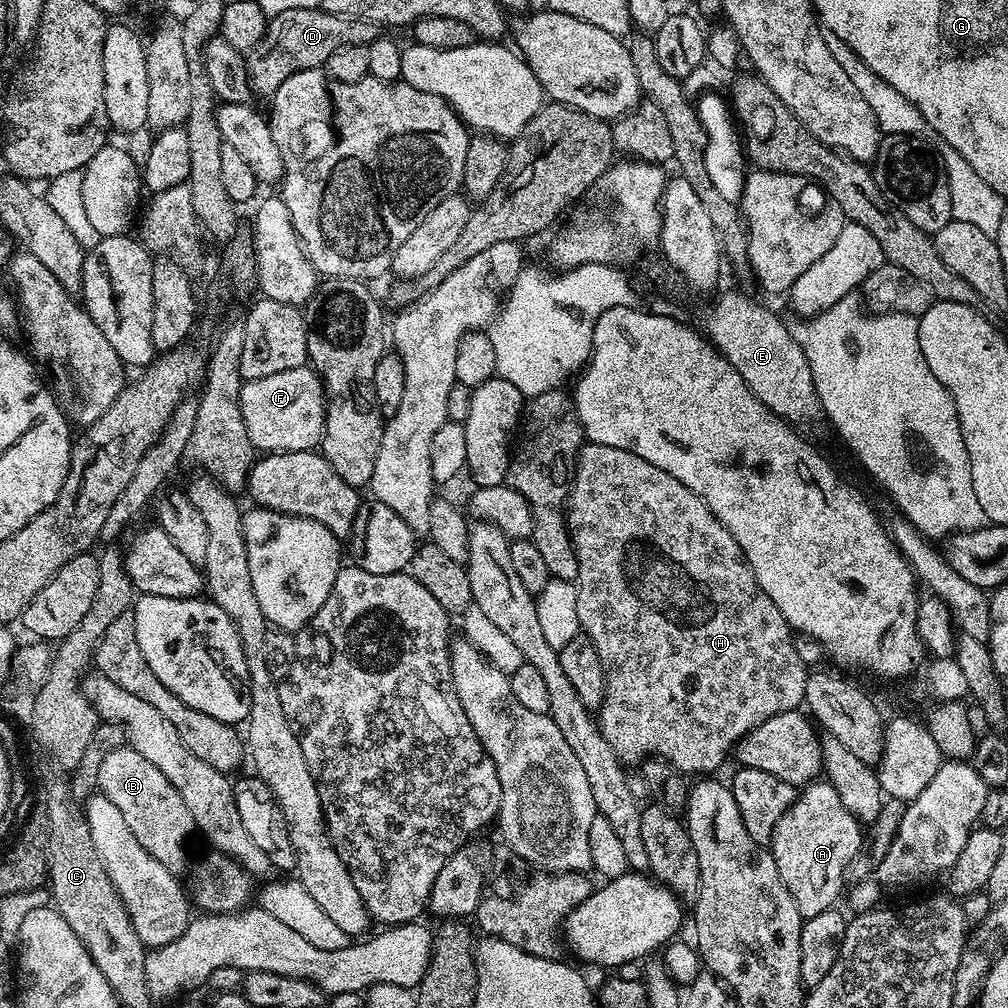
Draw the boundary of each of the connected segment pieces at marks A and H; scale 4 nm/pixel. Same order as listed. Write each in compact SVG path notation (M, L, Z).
M827 782L807 785L797 795L790 810L778 818L770 851L778 866L778 874L786 890L790 890L790 898L794 898L794 906L798 906L801 916L807 918L822 914L822 910L837 903L840 891L841 896L845 891L850 862L860 849L861 835L860 821L846 810L846 806L842 806L838 790Z
M588 442L576 457L566 519L578 558L578 574L574 581L578 598L578 622L581 633L587 634L594 642L604 671L604 701L598 709L598 723L621 764L636 766L650 756L660 756L669 760L681 774L712 774L715 768L723 766L727 756L733 755L736 745L747 732L762 726L762 722L766 722L766 718L774 718L774 714L794 712L804 704L810 668L799 657L794 629L786 622L786 618L782 618L782 610L774 606L770 594L758 586L758 578L754 578L754 570L746 562L738 542L734 542L734 534L730 534L730 530L726 530L726 526L714 518L706 502L702 502L694 490L682 486L678 478L670 478L666 470L650 466L650 462L646 462L646 458L638 458L638 454Z

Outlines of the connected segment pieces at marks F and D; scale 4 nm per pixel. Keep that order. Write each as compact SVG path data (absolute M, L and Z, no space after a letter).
M311 366L244 380L239 401L246 434L261 453L311 452L324 436L324 383Z
M321 7L277 12L269 19L262 42L255 44L246 53L251 91L264 98L271 97L272 93L278 90L278 86L282 86L282 82L290 78L290 74L327 65L334 50L342 46L373 44L377 35L378 26L374 22L357 16L330 14Z

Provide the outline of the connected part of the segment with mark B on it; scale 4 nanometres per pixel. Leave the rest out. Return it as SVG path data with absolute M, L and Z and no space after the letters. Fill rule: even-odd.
M125 746L106 754L106 762L102 762L100 767L98 788L103 796L114 802L114 806L118 806L134 838L138 838L138 842L142 842L142 846L162 862L162 866L177 874L189 867L187 840L194 832L190 810L186 808L186 802L182 802L182 794L170 786L162 770L146 762L146 758L133 748Z

